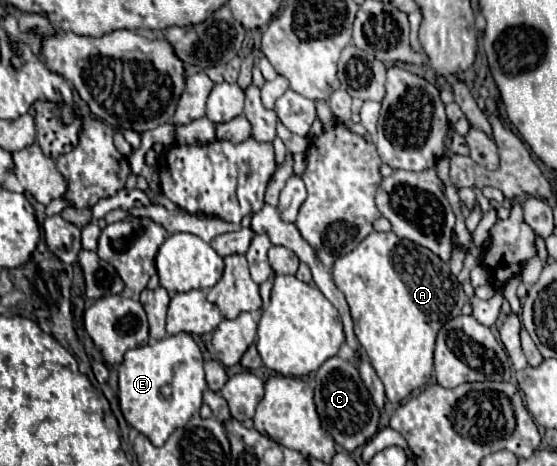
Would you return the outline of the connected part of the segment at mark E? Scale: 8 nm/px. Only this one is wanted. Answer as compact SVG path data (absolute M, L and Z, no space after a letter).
M187 332L127 350L119 368L121 412L127 424L145 434L155 446L163 446L175 428L183 428L183 424L199 412L205 388L203 356Z

